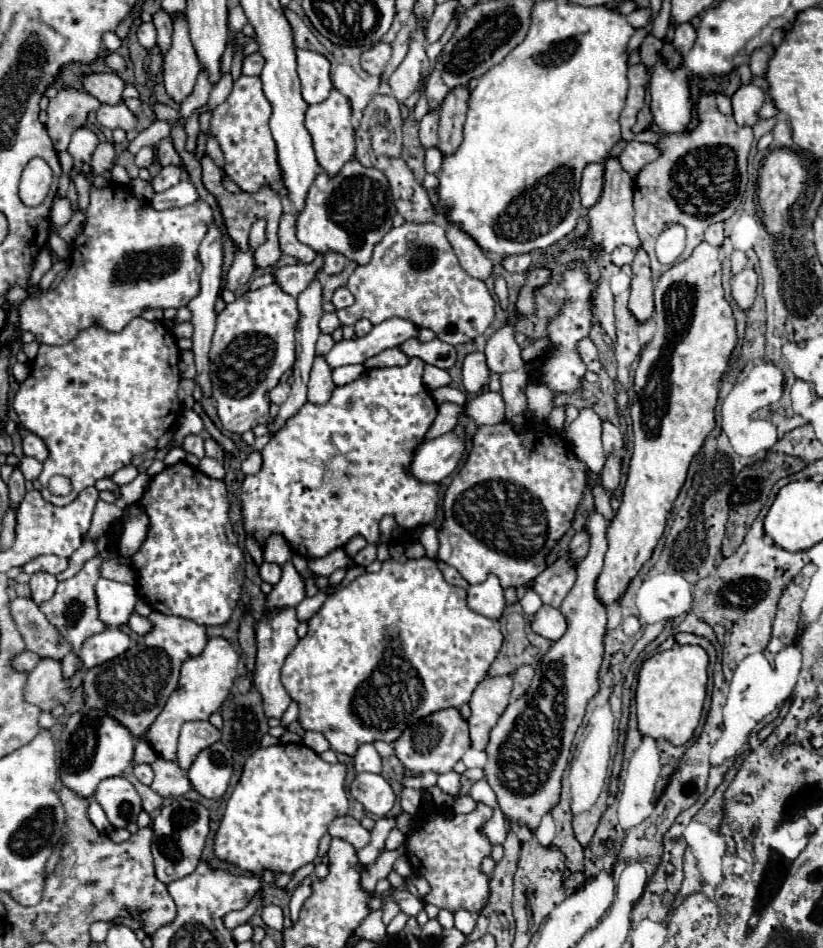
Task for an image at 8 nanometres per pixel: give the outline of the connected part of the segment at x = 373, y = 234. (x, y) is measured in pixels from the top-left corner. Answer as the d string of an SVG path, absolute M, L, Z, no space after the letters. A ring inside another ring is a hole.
M351 160L335 178L325 176L325 172L317 174L307 196L305 212L297 216L297 238L319 254L337 252L355 264L369 264L375 244L393 228L391 220L395 214L397 210L385 174ZM317 194L323 194L325 200L317 202Z

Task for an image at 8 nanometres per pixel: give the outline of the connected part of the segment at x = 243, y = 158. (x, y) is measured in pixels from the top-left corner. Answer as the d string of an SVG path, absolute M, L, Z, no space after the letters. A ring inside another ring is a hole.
M241 74L241 78L233 84L229 98L213 110L209 134L215 136L217 142L221 144L221 150L225 154L225 174L229 174L241 186L243 192L257 192L257 188L269 184L281 198L285 198L285 192L281 192L281 172L277 172L277 150L273 144L273 136L269 132L269 112L271 108L269 100L265 100L261 80Z

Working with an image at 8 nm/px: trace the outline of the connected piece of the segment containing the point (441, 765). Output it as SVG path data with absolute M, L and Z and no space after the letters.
M447 708L441 712L435 712L433 716L427 716L425 720L413 724L407 728L397 742L393 742L395 754L401 760L401 764L413 772L413 774L425 774L425 772L435 772L435 774L445 774L453 770L453 766L461 760L461 756L469 748L469 728L467 722L461 718L459 710Z

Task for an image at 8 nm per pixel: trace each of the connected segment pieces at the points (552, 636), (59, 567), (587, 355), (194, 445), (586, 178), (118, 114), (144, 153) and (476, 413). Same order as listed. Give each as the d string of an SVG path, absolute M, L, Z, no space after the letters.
M543 606L531 624L539 636L545 636L547 640L553 640L553 642L559 640L567 630L565 616L553 606Z
M51 554L51 556L39 556L37 560L25 564L23 570L29 572L29 574L33 574L37 570L45 570L45 572L57 576L59 572L63 572L67 568L67 564L69 564L69 558L61 558L61 556L53 556Z
M589 338L581 340L581 344L579 344L579 348L577 348L577 350L581 352L581 358L585 360L585 364L589 364L589 362L593 362L593 360L597 360L597 358L599 358L599 352L597 352L595 344L593 344Z
M189 434L183 442L183 450L189 452L189 454L195 454L199 460L205 456L205 450L203 450L203 438L197 436L197 434Z
M589 164L583 170L583 182L581 182L581 204L583 208L591 208L603 188L603 164Z
M103 104L99 110L97 110L97 120L105 126L105 128L121 128L125 132L133 130L137 126L137 116L125 106L125 104L115 104L115 106L109 106L109 104Z
M141 148L137 154L135 154L135 164L139 166L139 168L149 168L151 164L153 164L153 160L155 160L155 152L151 150L151 148Z
M481 392L477 394L465 408L463 414L467 414L469 418L473 418L479 426L481 424L499 424L503 422L503 414L505 414L505 404L501 400L501 396L497 392Z

